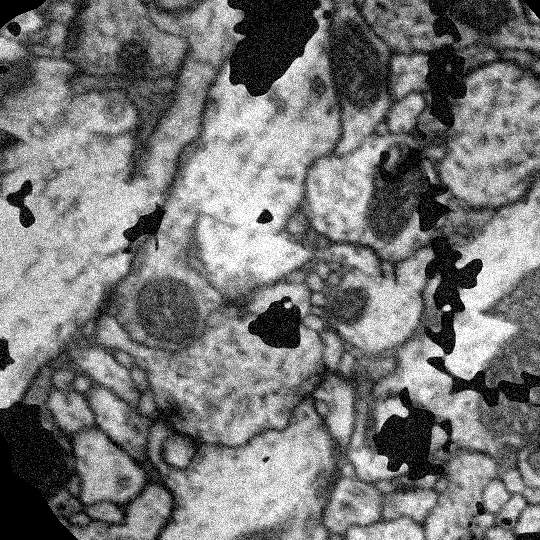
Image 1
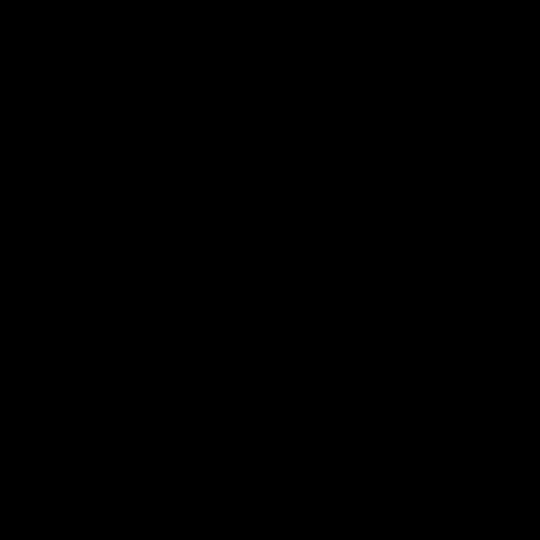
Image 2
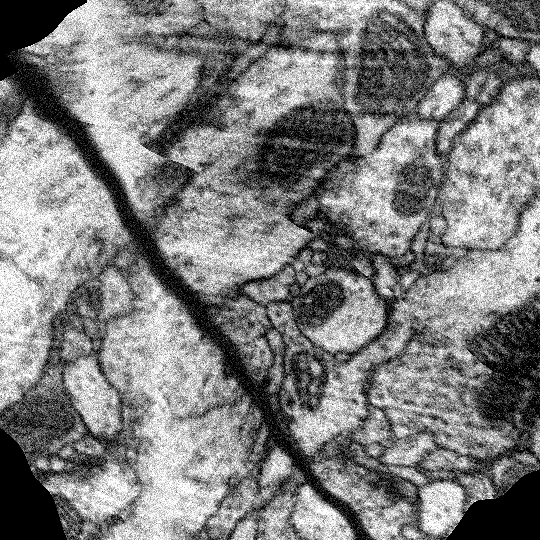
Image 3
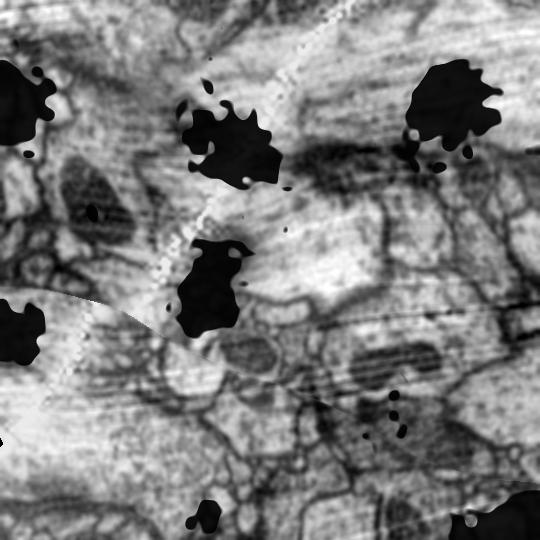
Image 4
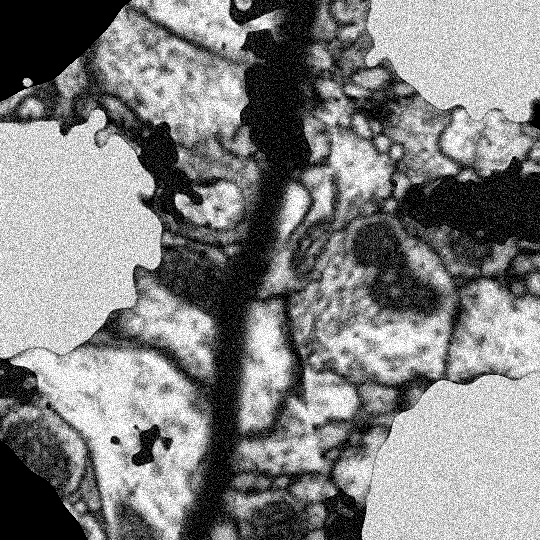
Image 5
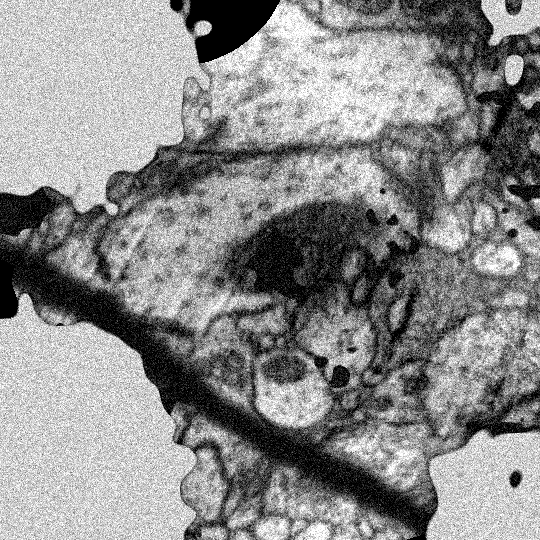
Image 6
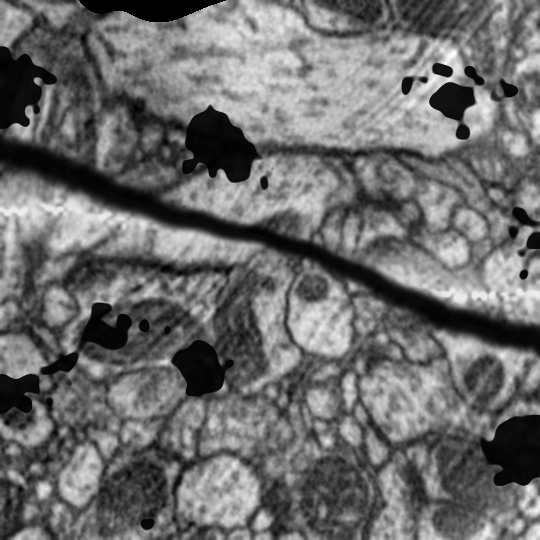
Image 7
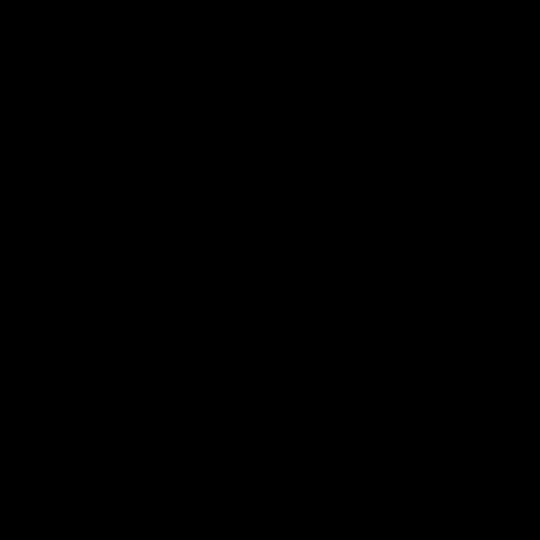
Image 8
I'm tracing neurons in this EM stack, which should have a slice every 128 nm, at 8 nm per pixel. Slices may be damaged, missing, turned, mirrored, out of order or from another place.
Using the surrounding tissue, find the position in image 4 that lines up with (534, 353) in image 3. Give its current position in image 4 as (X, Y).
(69, 516)

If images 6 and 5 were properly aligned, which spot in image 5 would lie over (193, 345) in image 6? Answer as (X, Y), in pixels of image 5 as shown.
(292, 302)

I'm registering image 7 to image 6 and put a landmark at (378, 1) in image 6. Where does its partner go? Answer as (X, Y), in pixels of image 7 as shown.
(370, 13)

